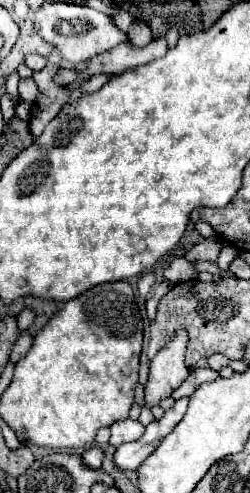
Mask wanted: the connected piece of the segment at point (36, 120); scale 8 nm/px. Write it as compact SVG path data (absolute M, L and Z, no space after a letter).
M47 64L43 70L35 72L33 74L33 80L37 82L39 86L39 92L41 92L41 98L39 102L35 104L33 108L33 114L31 114L31 120L29 120L29 130L31 134L37 138L45 126L57 116L57 112L61 110L61 106L67 102L69 98L69 88L65 86L57 86L53 82L53 74L57 72L57 66L53 64Z

